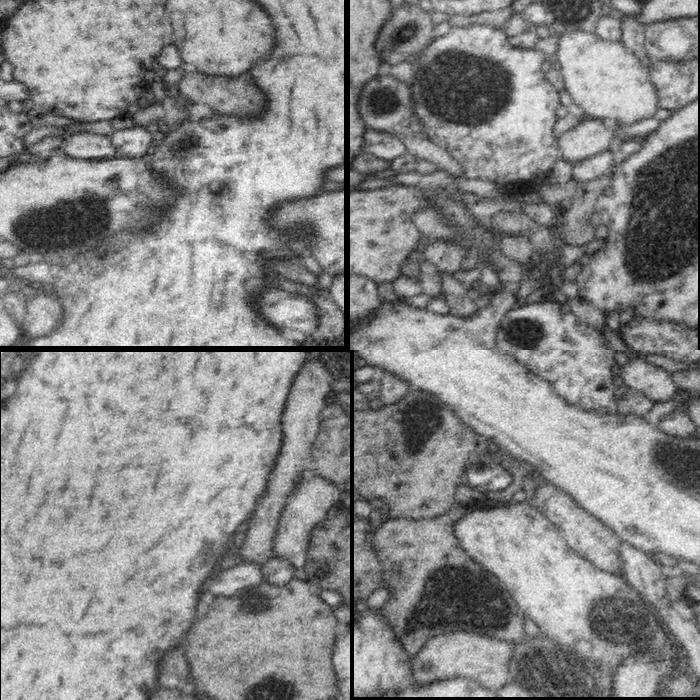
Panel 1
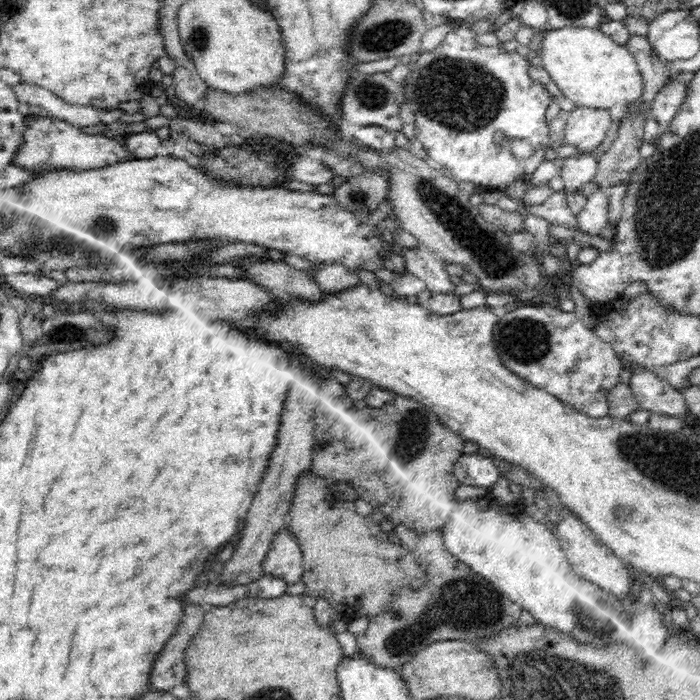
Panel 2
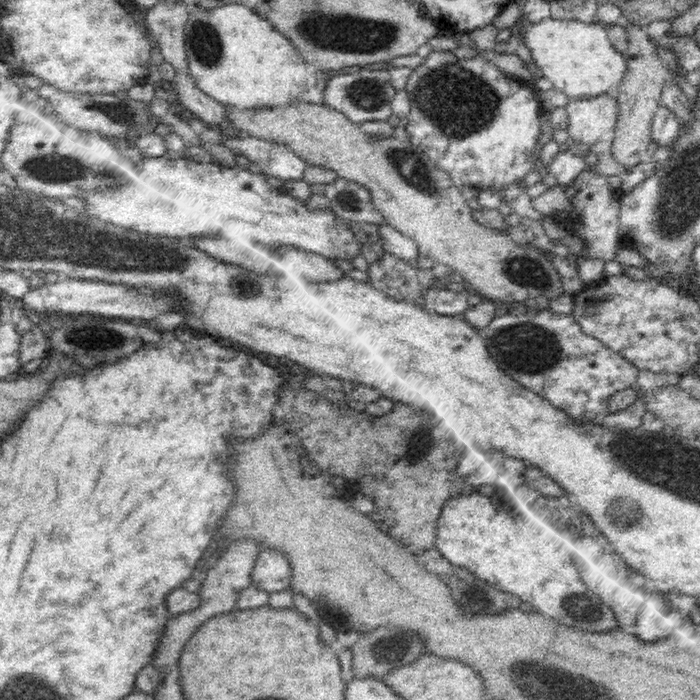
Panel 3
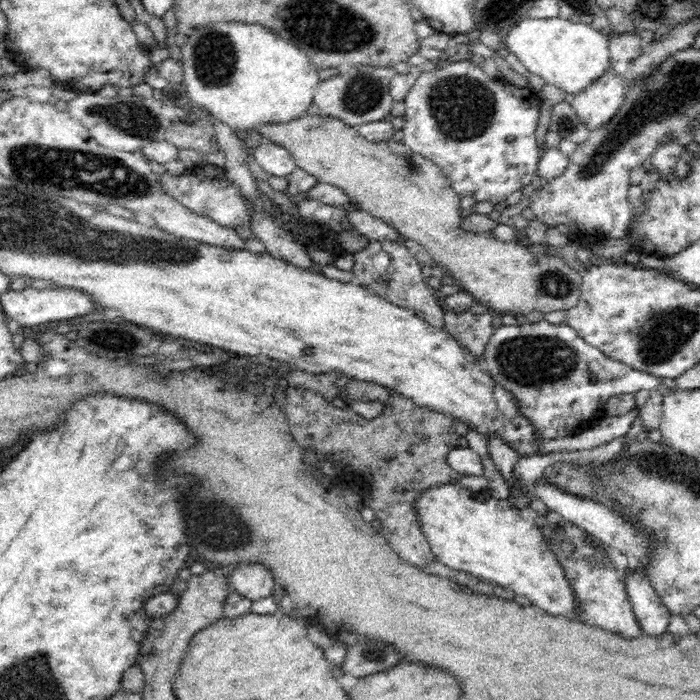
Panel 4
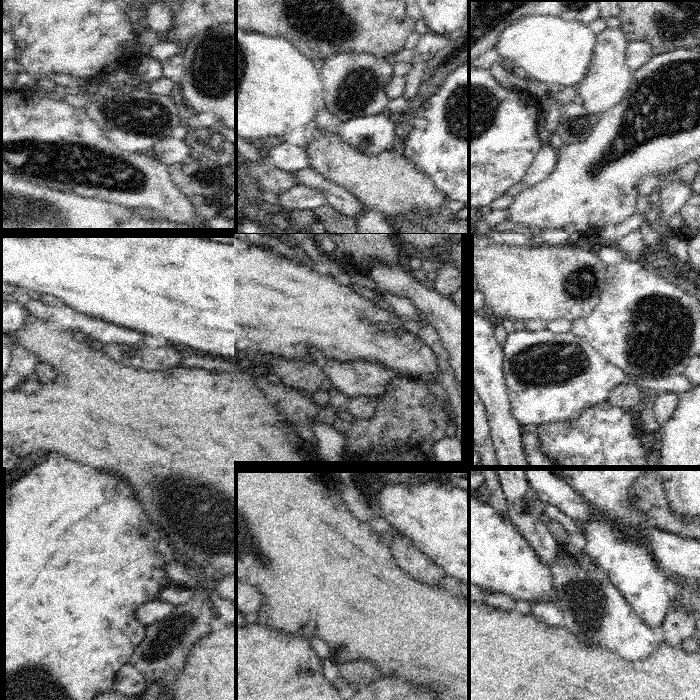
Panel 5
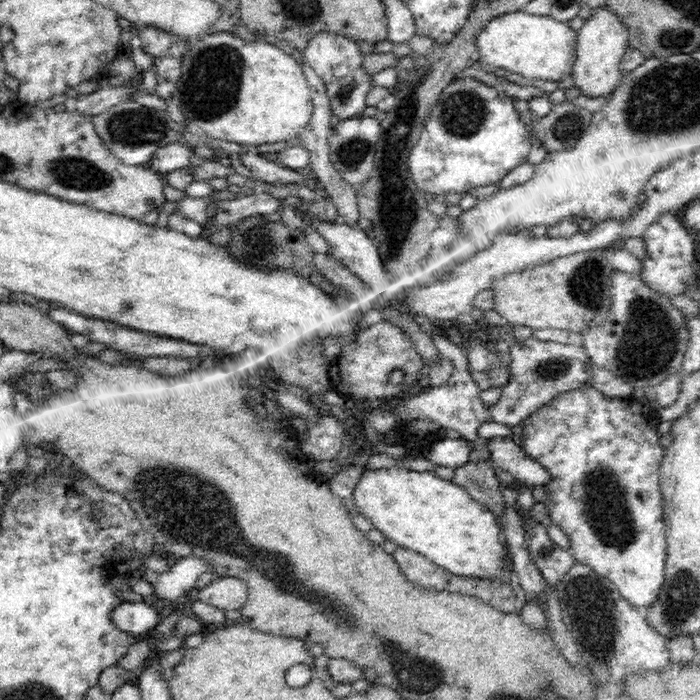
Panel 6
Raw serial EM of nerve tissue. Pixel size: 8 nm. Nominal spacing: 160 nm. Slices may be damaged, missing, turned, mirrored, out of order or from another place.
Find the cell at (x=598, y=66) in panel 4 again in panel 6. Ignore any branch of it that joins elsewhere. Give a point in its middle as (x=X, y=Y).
(x=540, y=49)

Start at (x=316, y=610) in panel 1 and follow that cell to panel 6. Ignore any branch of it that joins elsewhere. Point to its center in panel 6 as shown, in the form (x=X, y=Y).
(x=232, y=691)

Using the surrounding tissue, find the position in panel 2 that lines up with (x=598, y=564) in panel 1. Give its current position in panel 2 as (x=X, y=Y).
(x=591, y=565)

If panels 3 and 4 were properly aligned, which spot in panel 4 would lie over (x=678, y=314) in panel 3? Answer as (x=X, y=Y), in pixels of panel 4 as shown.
(x=681, y=316)

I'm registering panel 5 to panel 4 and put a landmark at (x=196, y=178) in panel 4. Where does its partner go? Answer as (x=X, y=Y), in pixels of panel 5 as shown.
(x=198, y=173)

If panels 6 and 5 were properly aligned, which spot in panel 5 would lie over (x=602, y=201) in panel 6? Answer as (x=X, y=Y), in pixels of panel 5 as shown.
(x=602, y=204)

